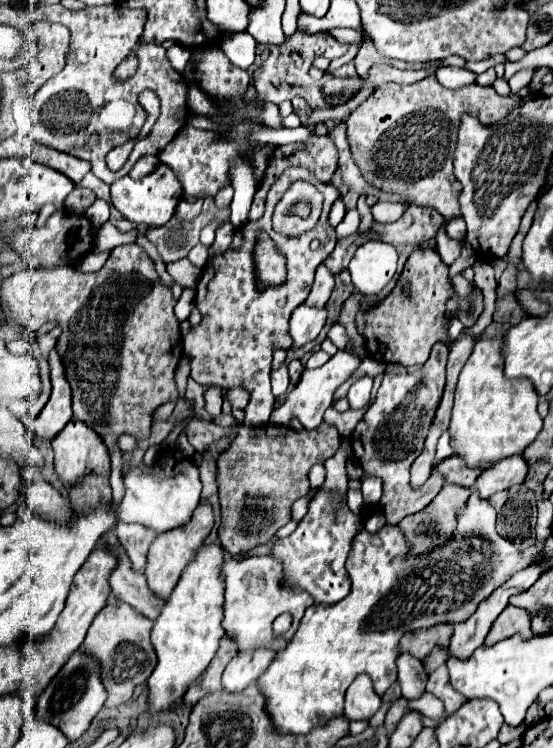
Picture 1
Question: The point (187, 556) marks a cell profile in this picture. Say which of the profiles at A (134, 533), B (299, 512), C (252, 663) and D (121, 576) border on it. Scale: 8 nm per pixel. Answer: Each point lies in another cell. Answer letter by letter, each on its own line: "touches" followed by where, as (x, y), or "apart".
A: touches (147, 552)
B: apart
C: apart
D: touches (150, 588)

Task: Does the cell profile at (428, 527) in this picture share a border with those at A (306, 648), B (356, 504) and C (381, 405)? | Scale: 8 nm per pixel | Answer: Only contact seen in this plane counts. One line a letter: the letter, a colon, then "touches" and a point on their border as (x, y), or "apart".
A: touches (436, 547)
B: apart
C: touches (424, 507)

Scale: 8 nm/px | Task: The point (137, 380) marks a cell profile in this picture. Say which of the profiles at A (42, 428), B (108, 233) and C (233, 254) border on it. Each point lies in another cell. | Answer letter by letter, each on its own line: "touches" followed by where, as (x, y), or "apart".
A: touches (67, 380)
B: touches (122, 244)
C: touches (182, 345)

